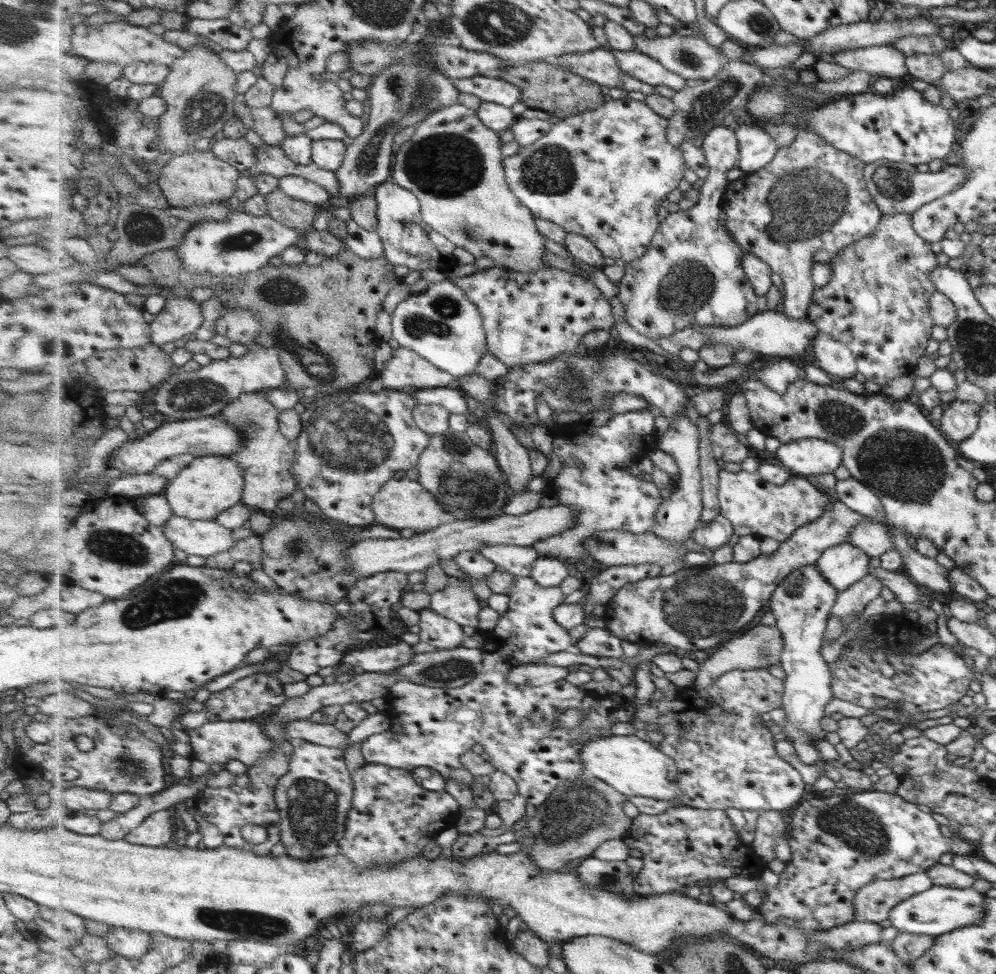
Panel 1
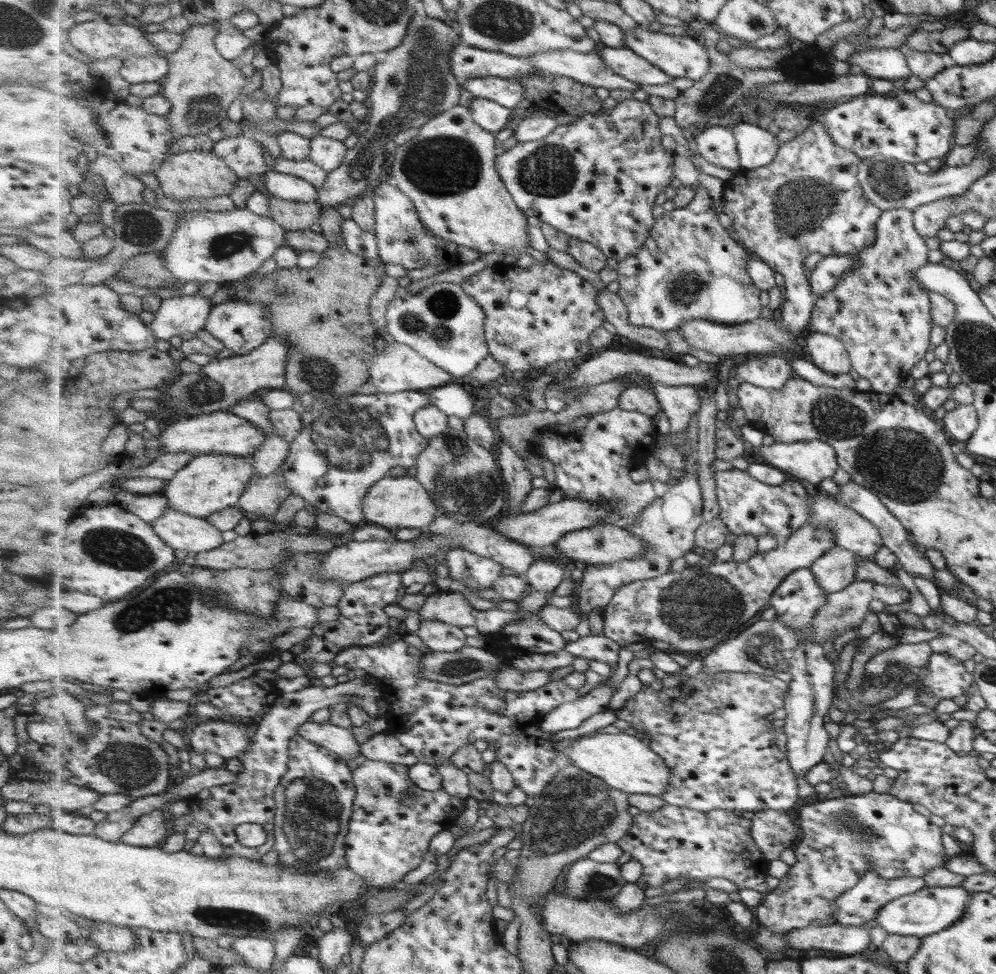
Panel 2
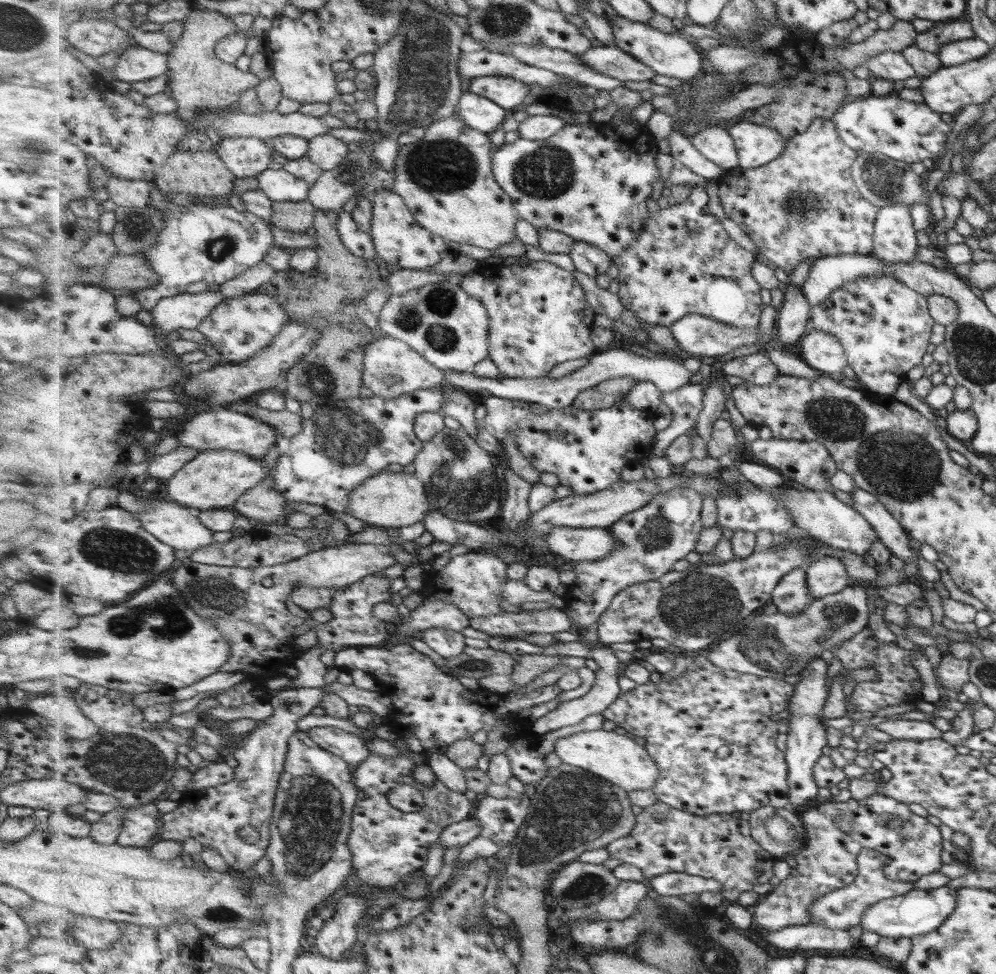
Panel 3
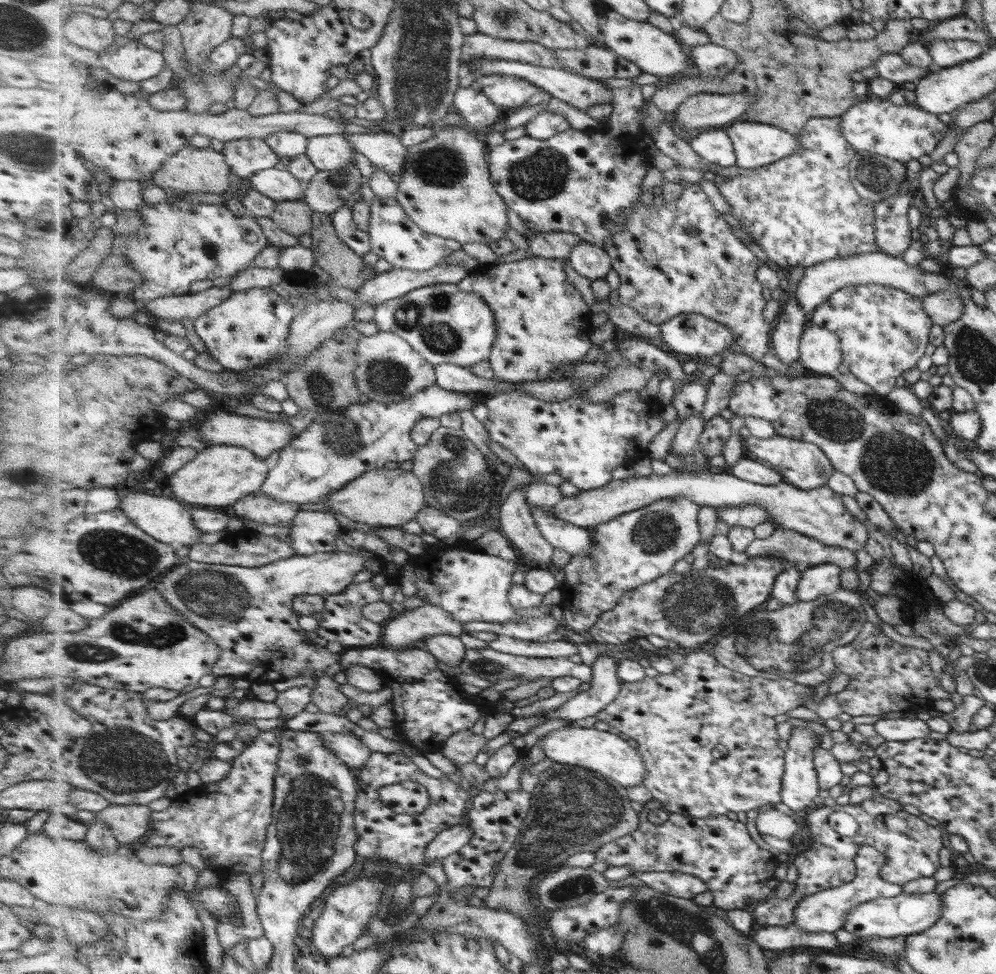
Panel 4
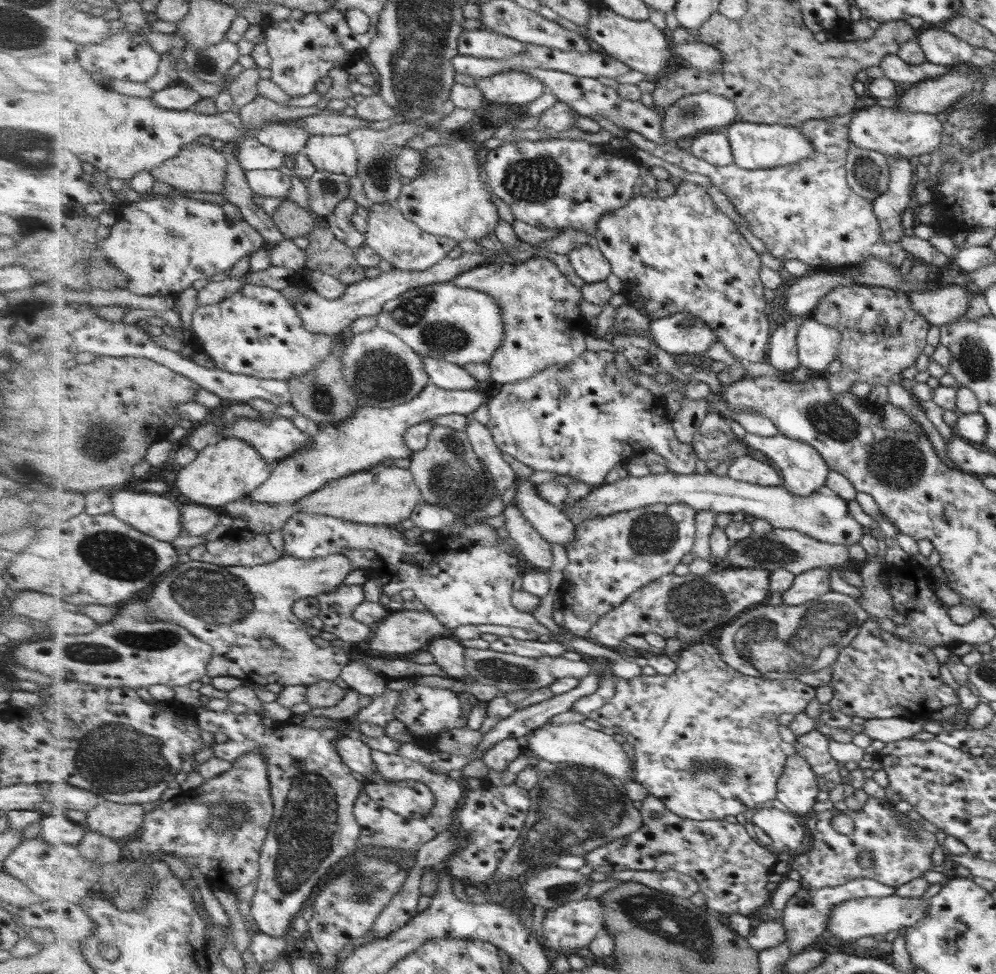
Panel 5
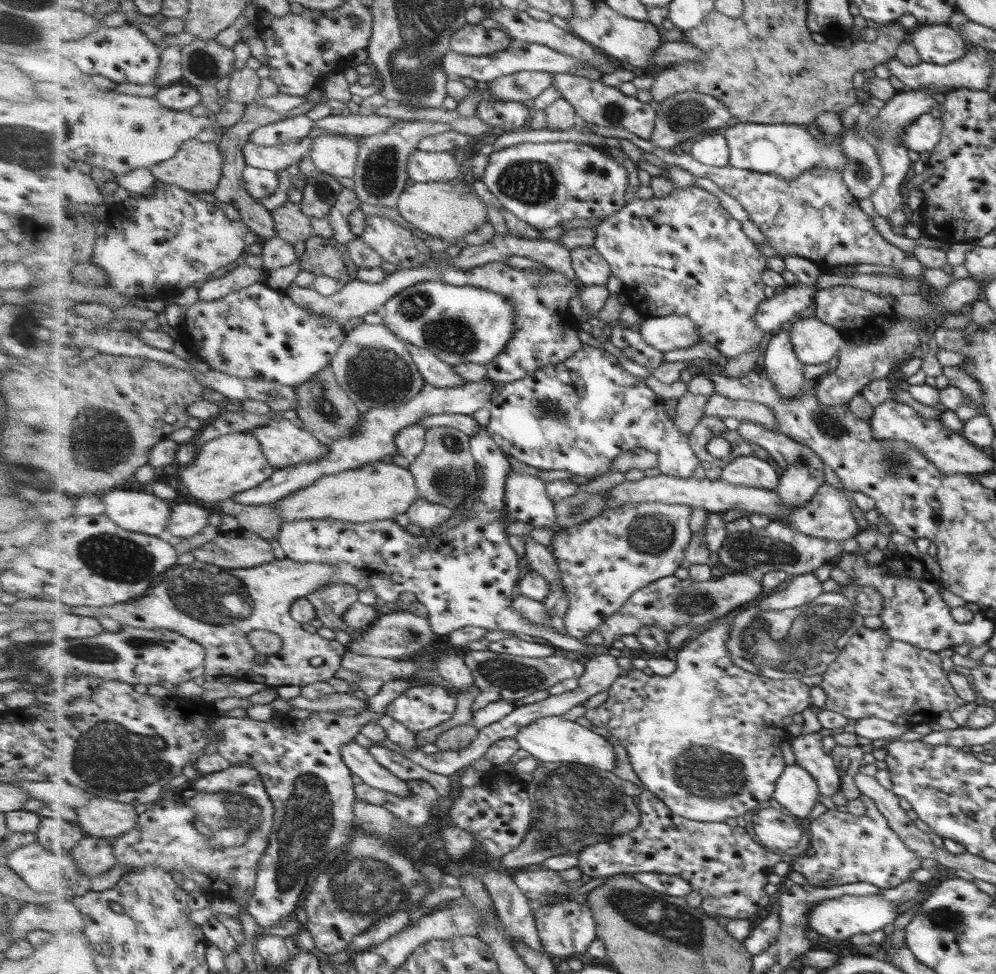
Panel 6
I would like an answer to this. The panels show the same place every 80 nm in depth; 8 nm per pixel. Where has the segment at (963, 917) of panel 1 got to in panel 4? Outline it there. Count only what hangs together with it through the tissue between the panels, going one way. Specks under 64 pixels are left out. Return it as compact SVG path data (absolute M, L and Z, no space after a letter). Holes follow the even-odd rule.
M933 891L927 894L900 893L892 898L880 897L861 902L845 915L843 930L857 939L868 936L879 938L907 937L925 931L939 919L939 907L941 907L939 897L941 897L941 894L933 894Z

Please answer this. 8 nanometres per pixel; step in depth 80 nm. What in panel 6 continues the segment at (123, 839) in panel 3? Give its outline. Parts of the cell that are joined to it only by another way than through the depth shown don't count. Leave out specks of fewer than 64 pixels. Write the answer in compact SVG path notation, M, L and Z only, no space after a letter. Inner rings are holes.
M94 795L91 802L77 809L79 826L87 835L111 840L137 826L140 814L132 804Z

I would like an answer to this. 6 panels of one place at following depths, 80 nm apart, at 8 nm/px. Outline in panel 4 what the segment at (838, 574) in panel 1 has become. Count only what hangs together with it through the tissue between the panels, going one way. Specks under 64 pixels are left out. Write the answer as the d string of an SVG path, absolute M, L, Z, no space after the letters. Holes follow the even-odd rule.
M829 563L819 564L802 573L796 595L800 602L811 602L820 596L833 594L839 589L841 589L841 567Z

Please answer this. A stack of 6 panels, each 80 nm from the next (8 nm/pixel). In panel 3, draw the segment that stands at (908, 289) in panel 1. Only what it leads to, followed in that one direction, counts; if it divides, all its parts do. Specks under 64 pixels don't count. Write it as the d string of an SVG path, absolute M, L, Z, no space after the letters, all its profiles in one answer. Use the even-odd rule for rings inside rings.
M900 202L881 207L876 213L874 245L870 255L883 262L913 262L917 249L915 229L909 216L908 207ZM889 275L880 277L859 277L851 282L846 282L842 290L833 291L825 302L812 306L812 320L810 329L822 330L833 333L841 344L844 344L844 352L847 354L847 364L864 385L865 389L873 394L892 397L898 384L906 381L905 375L909 369L921 362L921 356L927 350L929 344L930 327L934 320L928 313L926 297L913 292L901 281L895 280Z

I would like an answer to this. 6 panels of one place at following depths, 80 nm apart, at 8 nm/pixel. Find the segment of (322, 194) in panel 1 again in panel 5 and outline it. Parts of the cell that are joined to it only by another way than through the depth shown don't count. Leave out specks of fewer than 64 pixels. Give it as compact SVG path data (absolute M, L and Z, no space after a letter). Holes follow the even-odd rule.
M251 169L246 171L246 175L252 191L259 200L286 198L294 180L278 169Z

